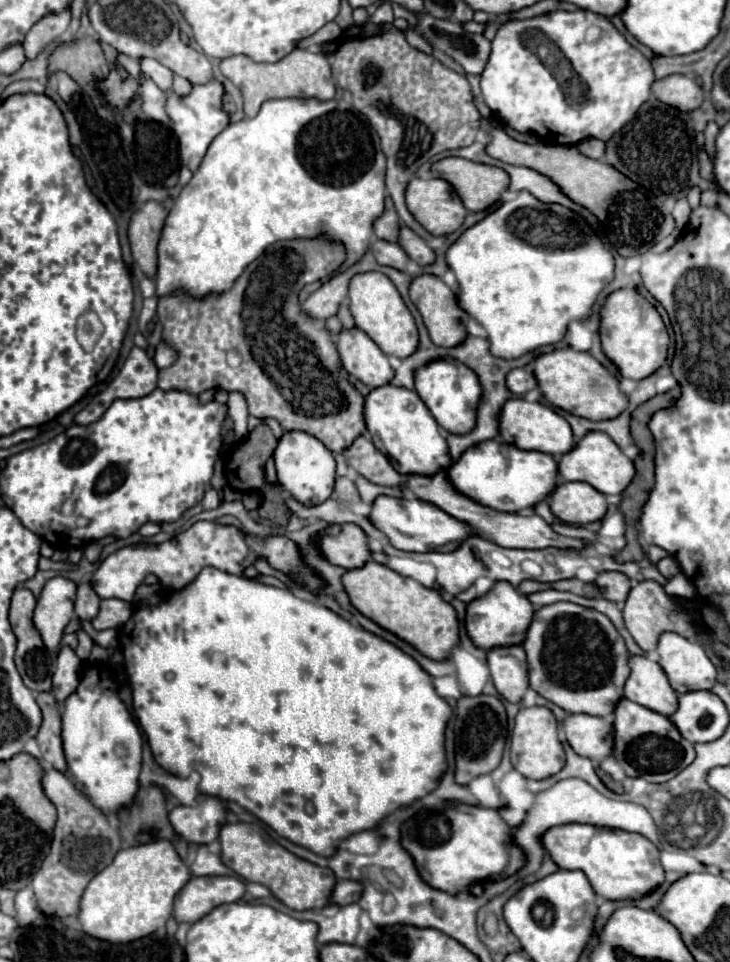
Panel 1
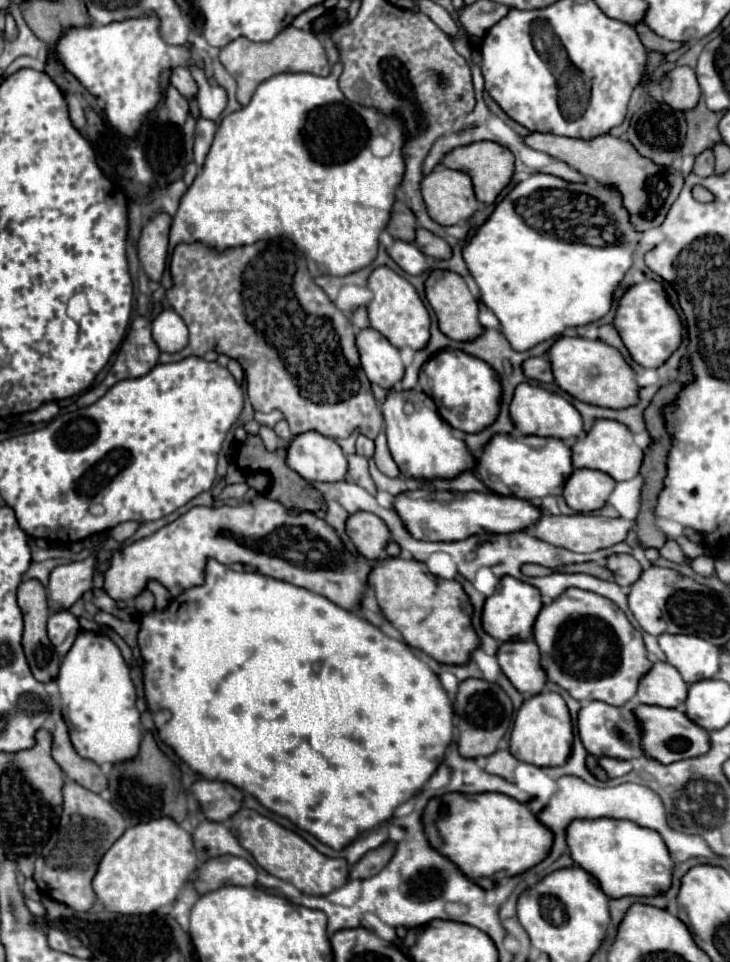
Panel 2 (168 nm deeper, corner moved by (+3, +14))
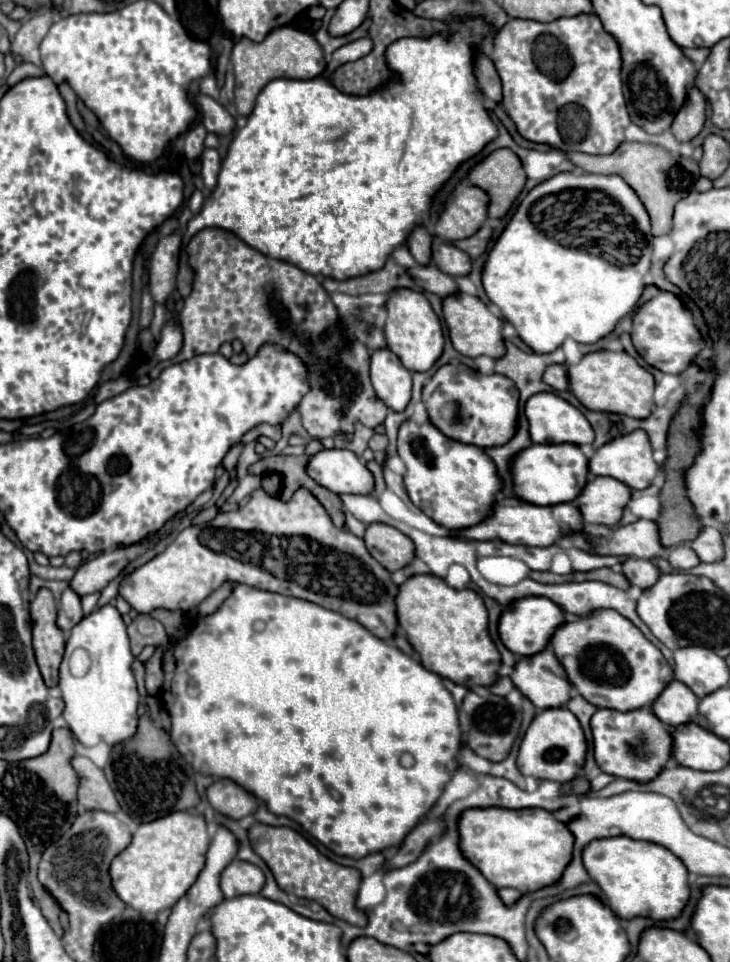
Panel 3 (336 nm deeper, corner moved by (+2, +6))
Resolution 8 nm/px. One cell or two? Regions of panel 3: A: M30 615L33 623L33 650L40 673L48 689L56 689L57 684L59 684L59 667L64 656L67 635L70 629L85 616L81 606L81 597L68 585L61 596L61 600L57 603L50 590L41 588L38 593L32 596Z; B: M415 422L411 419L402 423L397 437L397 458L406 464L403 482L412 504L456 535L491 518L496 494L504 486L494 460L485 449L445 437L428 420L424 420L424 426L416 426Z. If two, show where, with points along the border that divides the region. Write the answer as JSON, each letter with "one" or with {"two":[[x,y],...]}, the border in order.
{"A":{"two":[[58,603],[56,624],[67,634]]},"B":"one"}

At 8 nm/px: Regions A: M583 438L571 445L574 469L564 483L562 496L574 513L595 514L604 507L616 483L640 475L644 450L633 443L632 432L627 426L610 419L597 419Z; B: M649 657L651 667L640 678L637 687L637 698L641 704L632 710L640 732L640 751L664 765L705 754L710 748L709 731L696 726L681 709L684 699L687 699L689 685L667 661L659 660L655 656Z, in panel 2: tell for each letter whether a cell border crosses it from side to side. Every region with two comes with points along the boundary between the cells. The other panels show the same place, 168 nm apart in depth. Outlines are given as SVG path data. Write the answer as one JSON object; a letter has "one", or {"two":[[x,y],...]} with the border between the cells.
{"A":{"two":[[574,469],[583,467],[598,469],[607,473],[616,482]]},"B":{"two":[[641,704],[648,703],[680,708]]}}

